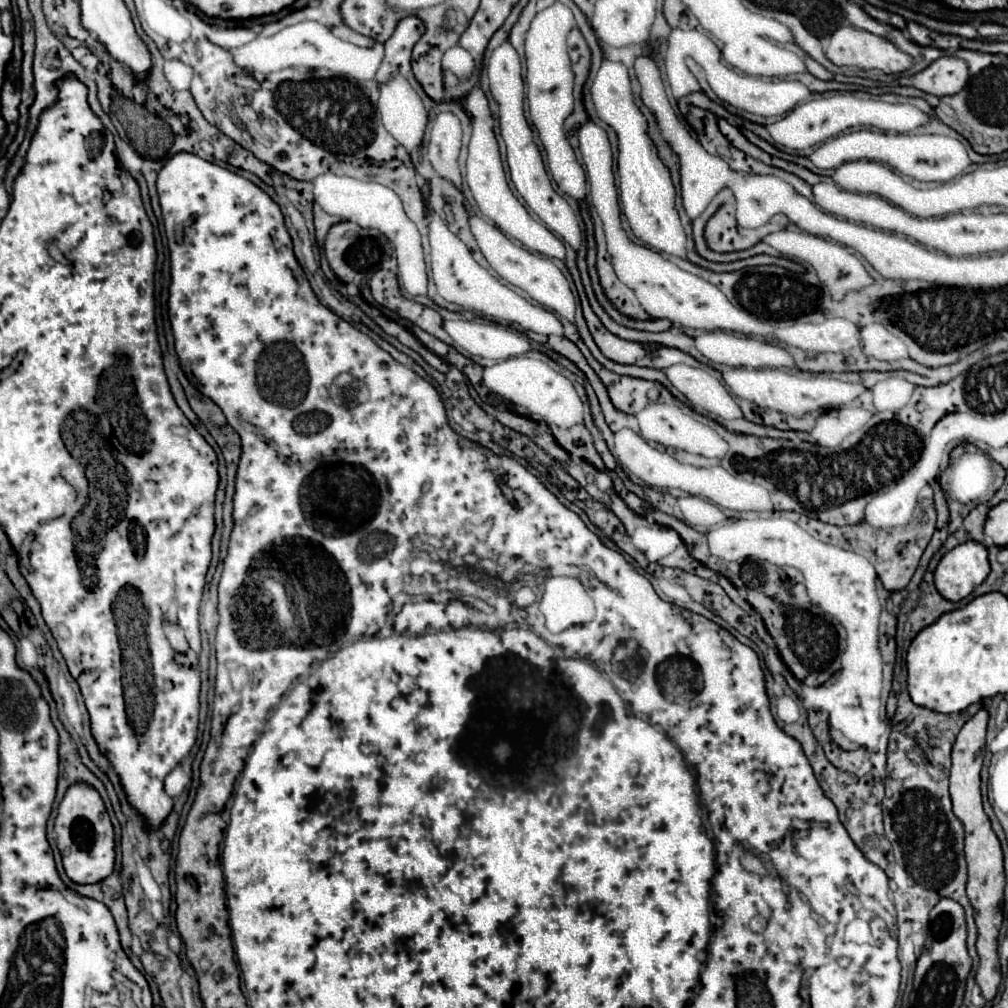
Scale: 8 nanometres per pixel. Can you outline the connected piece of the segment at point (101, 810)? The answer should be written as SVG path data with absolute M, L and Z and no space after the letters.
M85 783L71 785L59 805L55 831L59 835L57 847L63 857L67 877L77 885L93 885L107 879L115 863L115 837L113 825L105 811L105 805L95 789Z

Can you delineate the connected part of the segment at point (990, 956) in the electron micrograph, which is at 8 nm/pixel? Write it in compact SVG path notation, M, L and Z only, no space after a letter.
M979 709L977 715L973 715L963 729L959 731L953 751L951 751L951 777L949 777L949 789L951 789L951 801L953 801L953 813L961 823L965 825L965 857L969 865L969 881L967 881L967 897L975 909L975 923L979 929L977 939L977 953L979 953L979 969L975 975L975 981L981 987L981 993L985 999L993 999L997 993L997 985L1001 981L999 971L999 957L997 957L997 937L1003 923L1001 913L1001 901L1005 891L1005 869L1003 869L1003 851L1001 843L991 829L991 821L987 813L983 811L983 799L981 799L981 765L983 765L983 751L985 751L985 731L987 731L987 709Z

